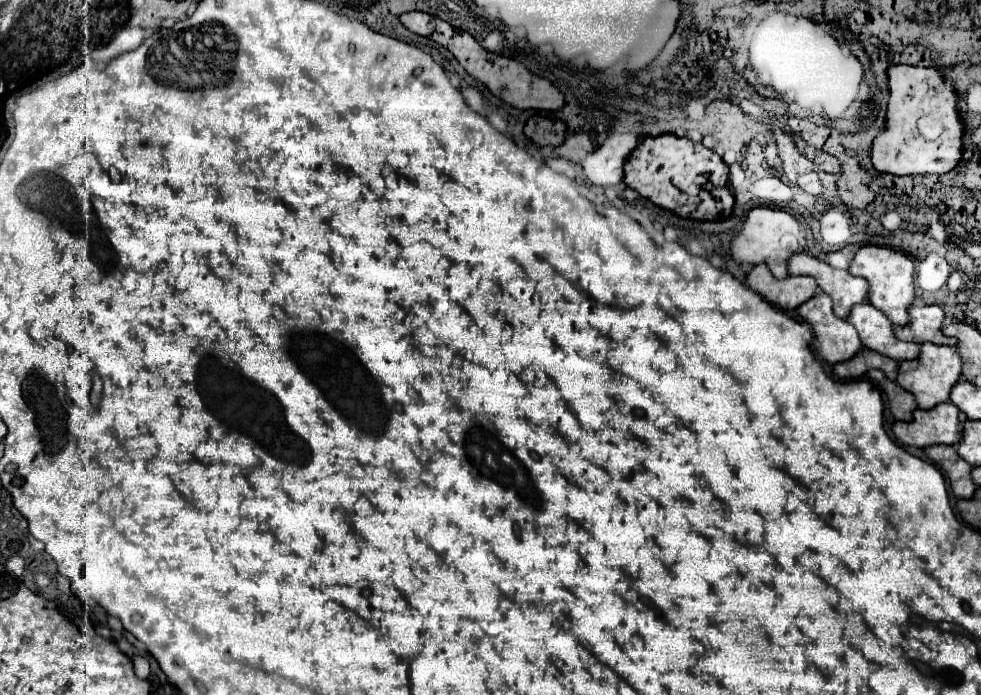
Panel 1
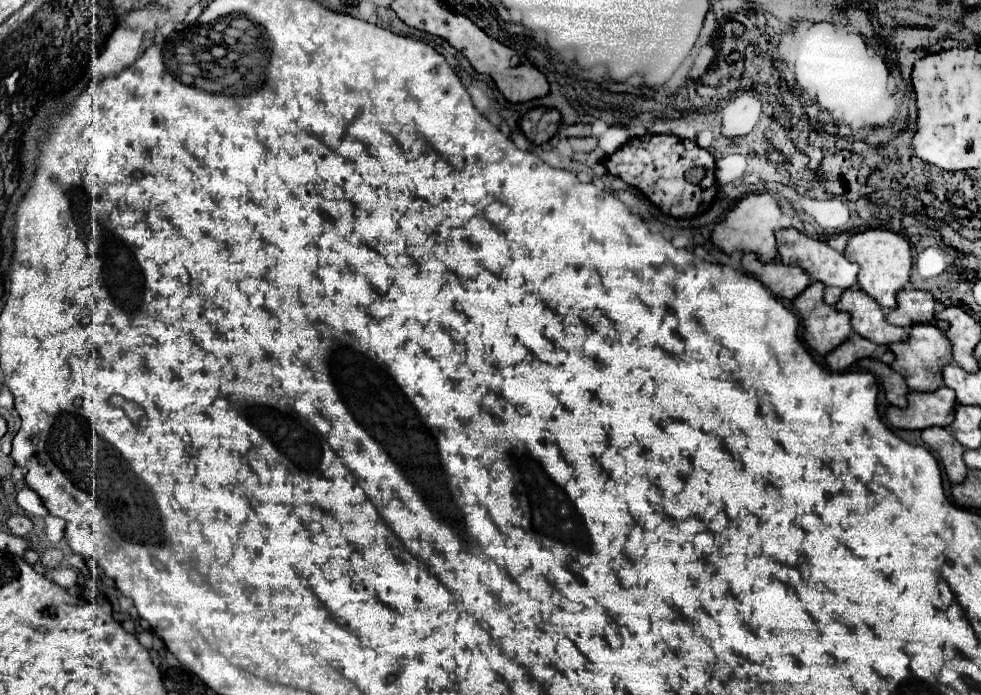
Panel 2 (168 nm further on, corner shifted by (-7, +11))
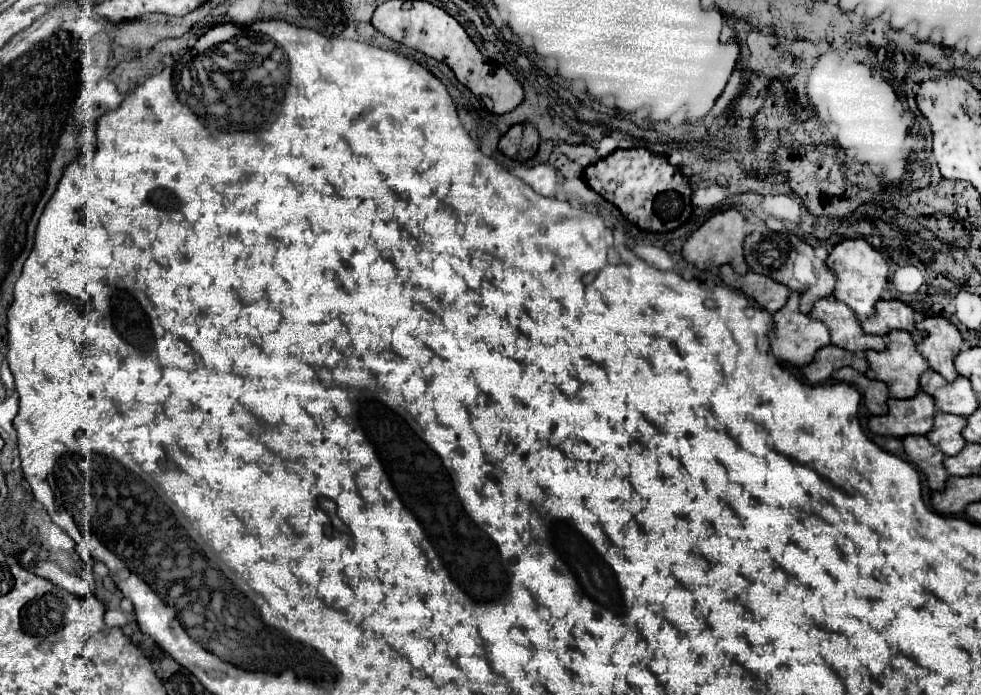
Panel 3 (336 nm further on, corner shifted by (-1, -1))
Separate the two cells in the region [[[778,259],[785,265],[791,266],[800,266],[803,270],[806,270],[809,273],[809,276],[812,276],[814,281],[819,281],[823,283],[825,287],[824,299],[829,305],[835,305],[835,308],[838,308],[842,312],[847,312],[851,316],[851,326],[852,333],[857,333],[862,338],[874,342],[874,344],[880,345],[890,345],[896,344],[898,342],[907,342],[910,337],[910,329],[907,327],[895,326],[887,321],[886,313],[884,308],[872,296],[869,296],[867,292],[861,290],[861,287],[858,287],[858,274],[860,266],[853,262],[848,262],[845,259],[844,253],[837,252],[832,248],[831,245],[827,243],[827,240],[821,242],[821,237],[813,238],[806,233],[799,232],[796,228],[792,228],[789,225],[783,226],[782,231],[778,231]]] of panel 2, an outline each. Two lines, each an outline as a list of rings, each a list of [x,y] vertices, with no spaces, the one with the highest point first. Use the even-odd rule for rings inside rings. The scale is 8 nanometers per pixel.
[[[789,225],[783,226],[782,231],[778,231],[778,259],[785,265],[800,266],[812,276],[814,281],[823,283],[825,287],[824,299],[829,305],[837,305],[843,292],[849,288],[858,287],[858,274],[860,266],[845,259],[844,253],[837,252],[827,243],[821,242],[821,237],[813,238],[806,233],[799,232]]]
[[[861,287],[849,288],[843,292],[835,308],[849,313],[852,333],[857,333],[874,344],[890,345],[909,340],[910,329],[887,321],[884,308]]]

